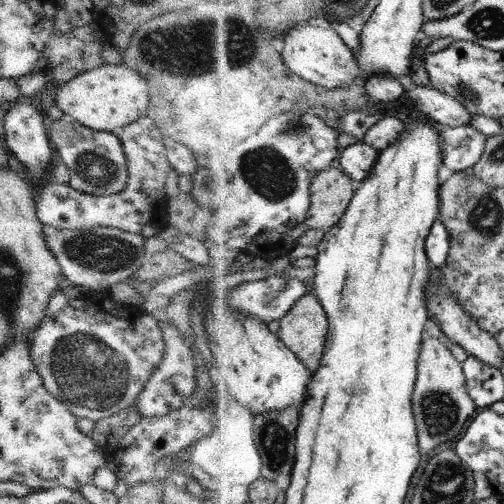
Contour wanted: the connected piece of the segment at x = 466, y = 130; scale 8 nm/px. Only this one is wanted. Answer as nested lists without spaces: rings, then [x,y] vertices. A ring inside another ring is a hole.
[[[472,126],[442,128],[444,164],[453,171],[470,171],[483,156],[487,136]]]

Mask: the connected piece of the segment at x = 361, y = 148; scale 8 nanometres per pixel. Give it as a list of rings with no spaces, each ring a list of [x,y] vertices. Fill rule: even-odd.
[[[358,141],[341,153],[338,165],[359,185],[368,180],[380,160],[380,151],[366,141]]]

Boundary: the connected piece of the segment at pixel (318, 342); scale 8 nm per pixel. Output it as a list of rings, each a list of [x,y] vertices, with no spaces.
[[[306,294],[282,320],[278,334],[296,356],[318,372],[326,340],[330,330],[330,319],[319,296]]]

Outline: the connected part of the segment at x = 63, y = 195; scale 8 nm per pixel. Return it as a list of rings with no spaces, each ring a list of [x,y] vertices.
[[[148,115],[124,126],[118,132],[128,161],[126,186],[118,194],[94,196],[80,192],[69,184],[44,182],[35,192],[36,216],[43,226],[60,229],[91,229],[94,227],[120,230],[150,238],[169,228],[168,197],[164,190],[170,164],[166,158],[162,132]]]

